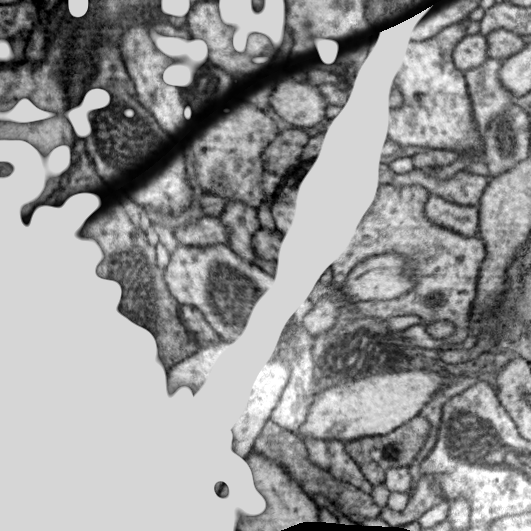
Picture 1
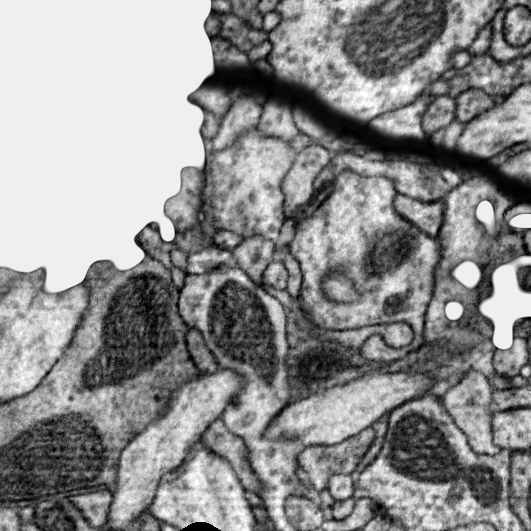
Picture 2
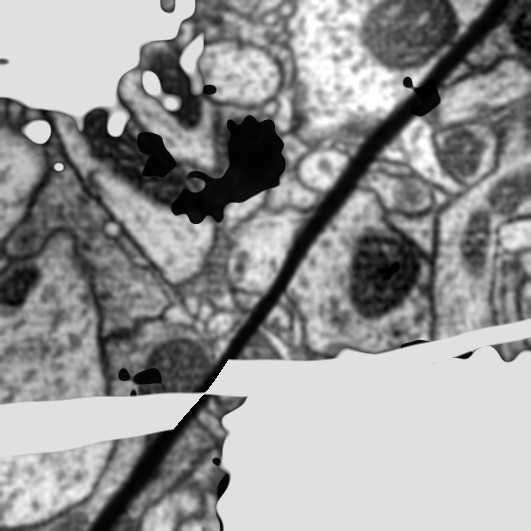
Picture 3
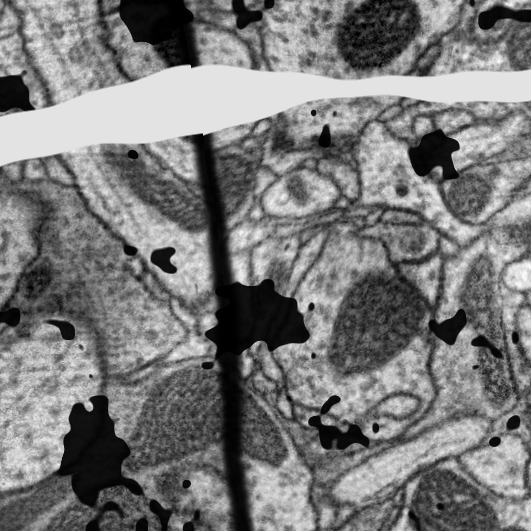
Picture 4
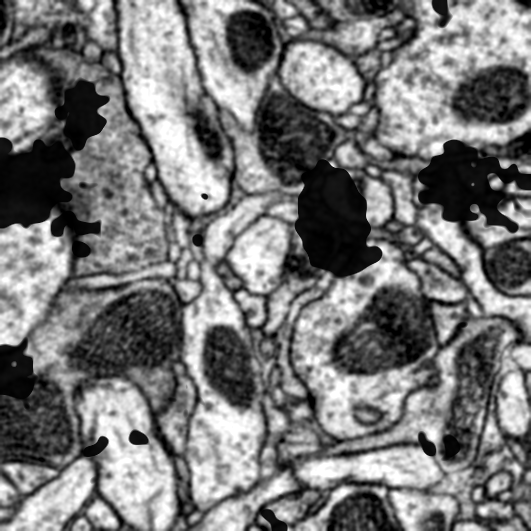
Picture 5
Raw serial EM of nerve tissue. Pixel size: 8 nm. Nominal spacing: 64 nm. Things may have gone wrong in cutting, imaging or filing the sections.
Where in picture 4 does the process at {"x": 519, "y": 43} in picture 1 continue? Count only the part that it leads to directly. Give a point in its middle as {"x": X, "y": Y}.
{"x": 451, "y": 121}

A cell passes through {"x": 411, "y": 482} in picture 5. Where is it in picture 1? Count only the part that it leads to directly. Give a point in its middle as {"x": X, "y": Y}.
{"x": 373, "y": 407}

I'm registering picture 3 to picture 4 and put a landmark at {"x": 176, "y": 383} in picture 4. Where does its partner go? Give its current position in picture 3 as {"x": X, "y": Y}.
{"x": 167, "y": 357}

